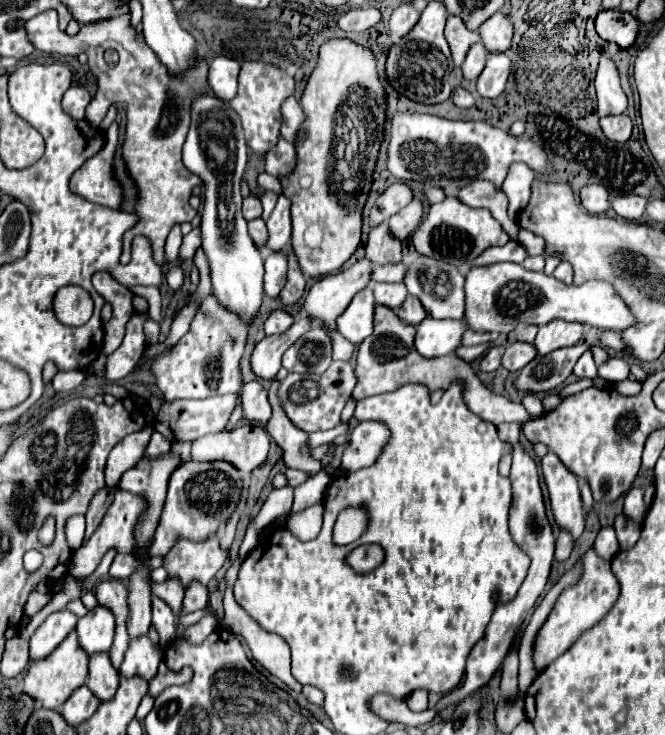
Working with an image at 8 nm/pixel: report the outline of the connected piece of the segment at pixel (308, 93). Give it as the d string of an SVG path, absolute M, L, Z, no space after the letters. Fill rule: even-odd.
M332 38L322 44L318 66L312 72L312 76L306 84L304 96L300 100L306 120L302 122L302 128L298 130L296 166L288 176L280 176L282 194L292 202L292 206L290 206L292 248L298 256L302 272L310 278L318 278L318 276L336 272L356 252L356 248L360 244L362 212L358 212L358 208L342 208L342 204L338 204L338 196L330 196L330 180L326 180L326 176L330 174L330 160L334 160L334 156L330 156L330 152L332 152L332 142L334 142L334 116L338 112L338 104L342 104L342 100L346 100L346 96L350 96L351 92L357 92L360 96L370 94L370 100L374 100L374 96L382 96L382 90L384 90L384 85L381 80L378 80L378 74L376 74L374 54L368 48L356 44L348 38Z

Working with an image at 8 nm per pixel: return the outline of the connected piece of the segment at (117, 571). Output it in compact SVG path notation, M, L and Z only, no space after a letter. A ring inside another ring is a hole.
M116 554L116 560L112 562L110 566L110 576L116 578L116 580L126 580L130 576L130 572L134 572L136 566L134 566L134 556L122 556L122 554Z

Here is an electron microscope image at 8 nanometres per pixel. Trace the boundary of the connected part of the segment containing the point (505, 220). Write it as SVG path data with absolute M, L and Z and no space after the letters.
M478 180L476 184L468 184L458 192L458 198L470 208L488 208L490 214L510 232L512 240L518 236L518 226L508 218L508 200L500 186L490 184L490 180Z

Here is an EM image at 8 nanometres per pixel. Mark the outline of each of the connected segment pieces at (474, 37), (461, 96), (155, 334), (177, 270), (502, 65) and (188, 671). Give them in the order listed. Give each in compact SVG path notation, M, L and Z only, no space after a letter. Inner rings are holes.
M448 16L448 22L446 22L446 40L450 44L454 64L462 66L470 46L480 42L480 34L468 30L458 16Z
M456 88L454 94L452 94L452 102L458 108L472 108L474 106L474 96L468 90L464 90L464 88Z
M146 314L146 322L144 322L144 334L146 334L148 344L157 344L159 342L160 326L148 314Z
M170 266L170 268L166 270L164 278L166 278L166 282L168 282L168 286L170 286L172 290L178 290L178 288L182 286L182 282L184 282L182 268L180 268L180 266Z
M488 54L486 68L476 80L476 92L482 98L498 98L504 92L506 80L510 76L510 58L506 54Z
M160 662L160 666L158 666L158 674L150 680L150 688L148 688L148 692L152 694L152 696L158 696L164 688L168 688L168 686L172 685L182 685L188 683L192 678L192 669L188 667L182 668L180 672L174 672L164 664L164 662Z

